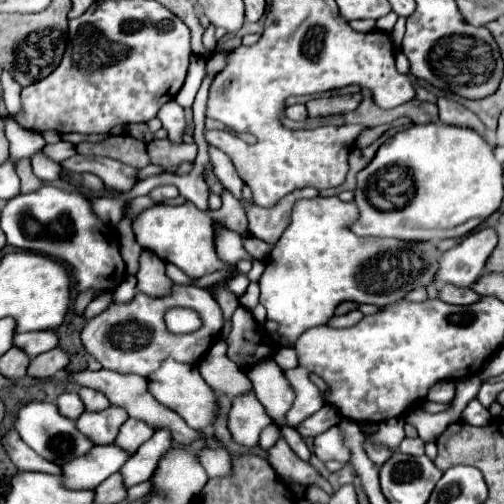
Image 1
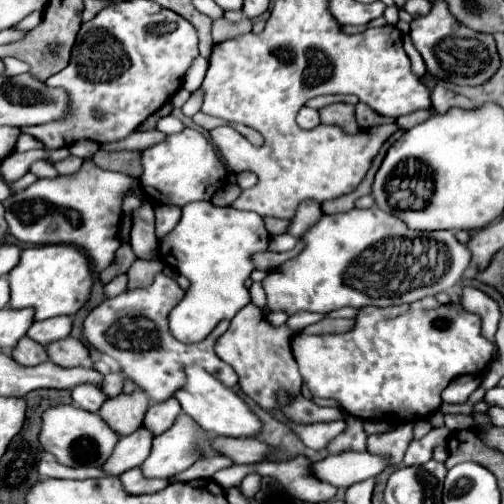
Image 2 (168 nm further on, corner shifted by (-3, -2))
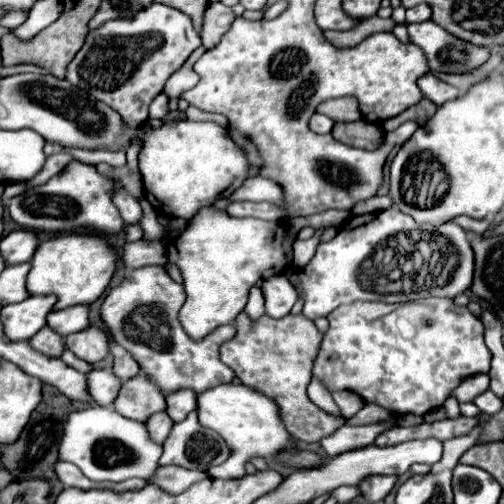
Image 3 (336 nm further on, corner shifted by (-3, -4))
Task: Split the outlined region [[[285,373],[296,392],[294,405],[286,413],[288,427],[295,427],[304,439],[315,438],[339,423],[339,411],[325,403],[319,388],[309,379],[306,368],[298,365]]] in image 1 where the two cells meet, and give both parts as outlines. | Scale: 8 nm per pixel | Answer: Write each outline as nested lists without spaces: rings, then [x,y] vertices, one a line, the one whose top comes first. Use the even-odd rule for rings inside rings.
[[[298,365],[298,367],[287,370],[285,373],[296,392],[294,405],[286,413],[286,424],[288,427],[295,427],[305,418],[318,412],[324,406],[325,401],[319,388],[309,379],[306,368]]]
[[[324,403],[324,406],[318,412],[297,424],[295,430],[302,436],[302,439],[315,438],[315,436],[326,432],[332,426],[336,426],[340,419],[339,411],[331,404]]]

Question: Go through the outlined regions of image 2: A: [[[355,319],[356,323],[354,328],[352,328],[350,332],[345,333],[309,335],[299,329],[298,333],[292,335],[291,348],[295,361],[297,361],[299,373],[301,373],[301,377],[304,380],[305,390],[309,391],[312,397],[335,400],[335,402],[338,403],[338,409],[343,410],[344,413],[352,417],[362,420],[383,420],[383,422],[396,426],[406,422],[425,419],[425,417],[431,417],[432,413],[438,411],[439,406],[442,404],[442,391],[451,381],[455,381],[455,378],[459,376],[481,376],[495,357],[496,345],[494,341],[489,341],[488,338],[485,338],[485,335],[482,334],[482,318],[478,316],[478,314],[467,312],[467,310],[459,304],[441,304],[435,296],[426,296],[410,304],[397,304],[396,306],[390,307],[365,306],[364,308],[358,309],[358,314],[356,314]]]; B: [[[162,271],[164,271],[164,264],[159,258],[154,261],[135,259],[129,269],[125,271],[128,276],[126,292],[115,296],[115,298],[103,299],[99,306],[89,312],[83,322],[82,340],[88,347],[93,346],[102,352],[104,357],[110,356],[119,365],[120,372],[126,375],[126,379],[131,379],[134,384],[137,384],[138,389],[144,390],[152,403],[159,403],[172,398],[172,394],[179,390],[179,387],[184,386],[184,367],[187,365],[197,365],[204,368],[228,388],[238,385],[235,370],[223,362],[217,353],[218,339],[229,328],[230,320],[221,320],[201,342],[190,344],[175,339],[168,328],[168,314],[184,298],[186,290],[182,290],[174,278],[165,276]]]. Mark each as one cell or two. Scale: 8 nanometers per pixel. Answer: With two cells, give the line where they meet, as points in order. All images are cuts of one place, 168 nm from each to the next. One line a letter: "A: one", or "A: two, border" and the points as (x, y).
A: one
B: two, border (161, 273), (158, 273), (144, 287), (127, 289)

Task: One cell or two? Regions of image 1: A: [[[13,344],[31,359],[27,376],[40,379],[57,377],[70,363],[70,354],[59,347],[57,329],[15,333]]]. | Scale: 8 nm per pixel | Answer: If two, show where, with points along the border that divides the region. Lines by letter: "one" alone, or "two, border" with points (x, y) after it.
A: two, border (58, 346), (56, 345), (30, 358)

